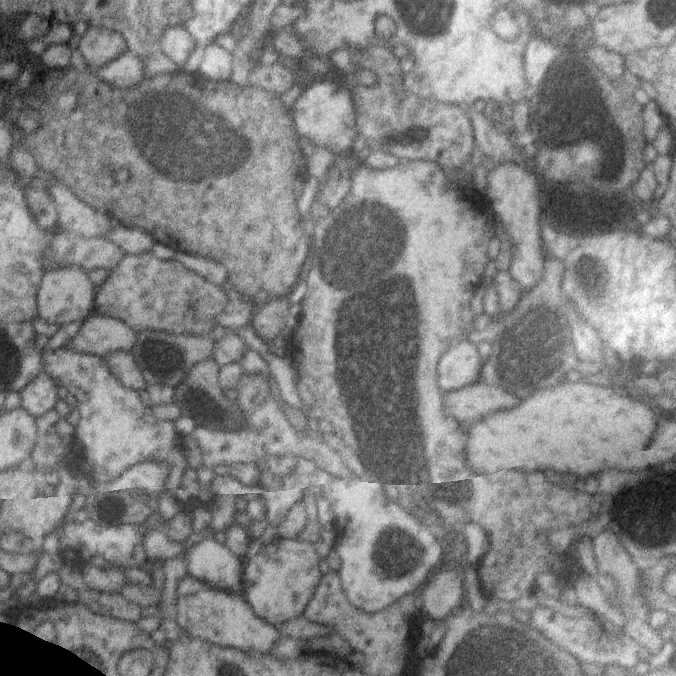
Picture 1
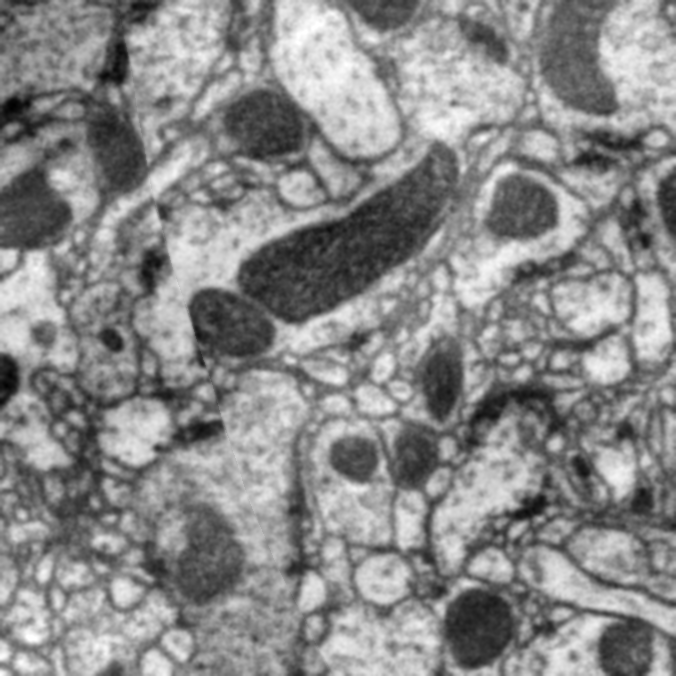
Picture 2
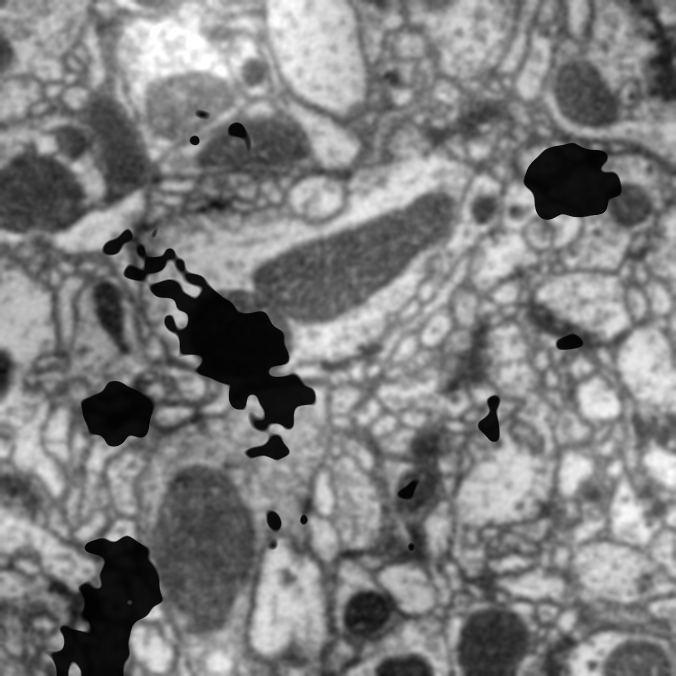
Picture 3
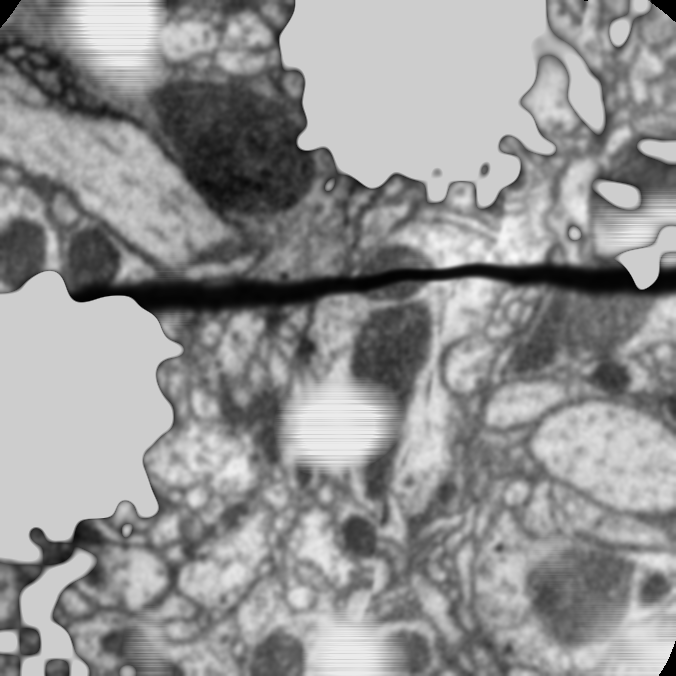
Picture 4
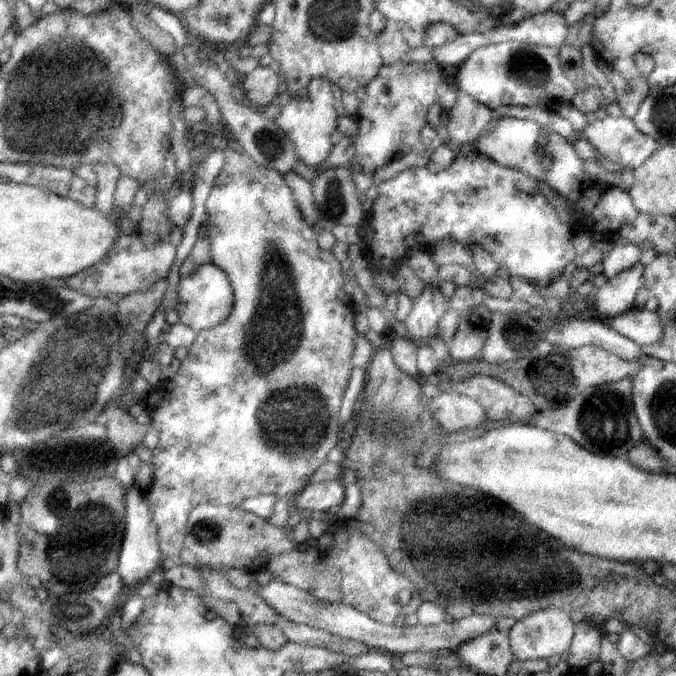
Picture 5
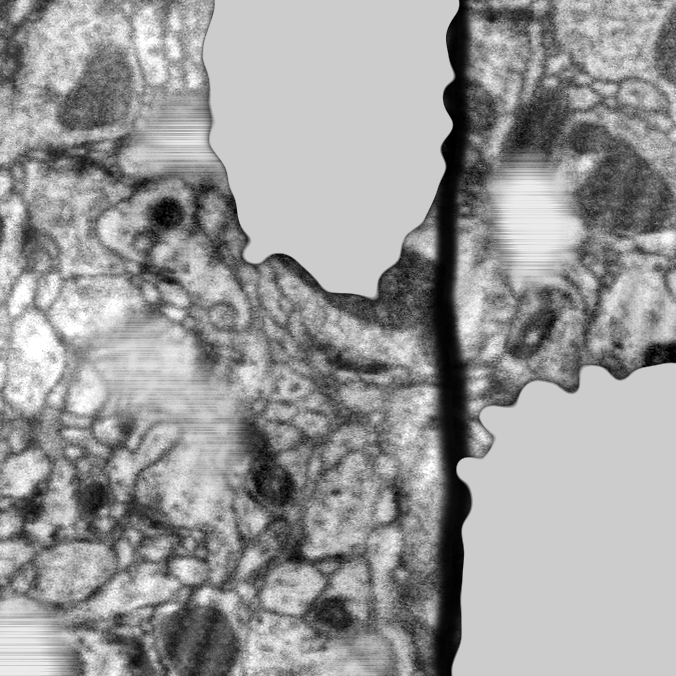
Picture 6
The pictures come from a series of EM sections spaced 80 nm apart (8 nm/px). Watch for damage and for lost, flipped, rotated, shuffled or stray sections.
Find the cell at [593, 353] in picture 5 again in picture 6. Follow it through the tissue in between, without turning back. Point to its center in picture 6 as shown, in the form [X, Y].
[288, 589]

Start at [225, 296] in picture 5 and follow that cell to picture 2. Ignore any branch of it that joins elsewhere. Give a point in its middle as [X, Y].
[300, 188]

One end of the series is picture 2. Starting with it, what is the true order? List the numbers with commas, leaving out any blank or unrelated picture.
2, 1, 6, 3, 4, 5

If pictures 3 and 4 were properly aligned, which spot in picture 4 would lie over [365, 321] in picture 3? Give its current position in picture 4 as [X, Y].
[329, 361]

